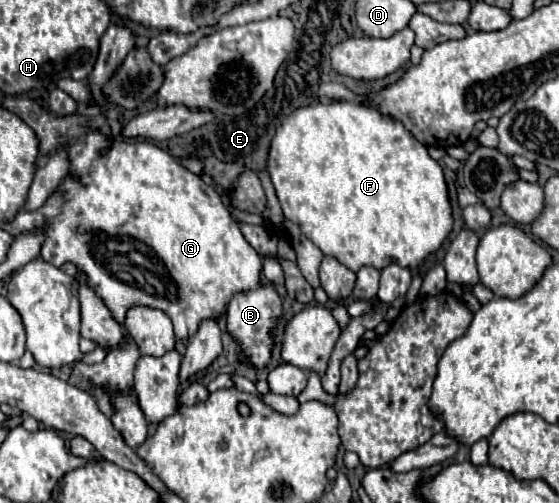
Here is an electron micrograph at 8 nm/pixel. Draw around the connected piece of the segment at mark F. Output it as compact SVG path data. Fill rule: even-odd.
M320 103L290 113L270 145L266 169L276 187L284 217L296 223L324 255L338 259L350 271L358 271L364 265L384 269L390 263L414 271L430 253L440 249L454 225L442 167L398 119L360 103Z

